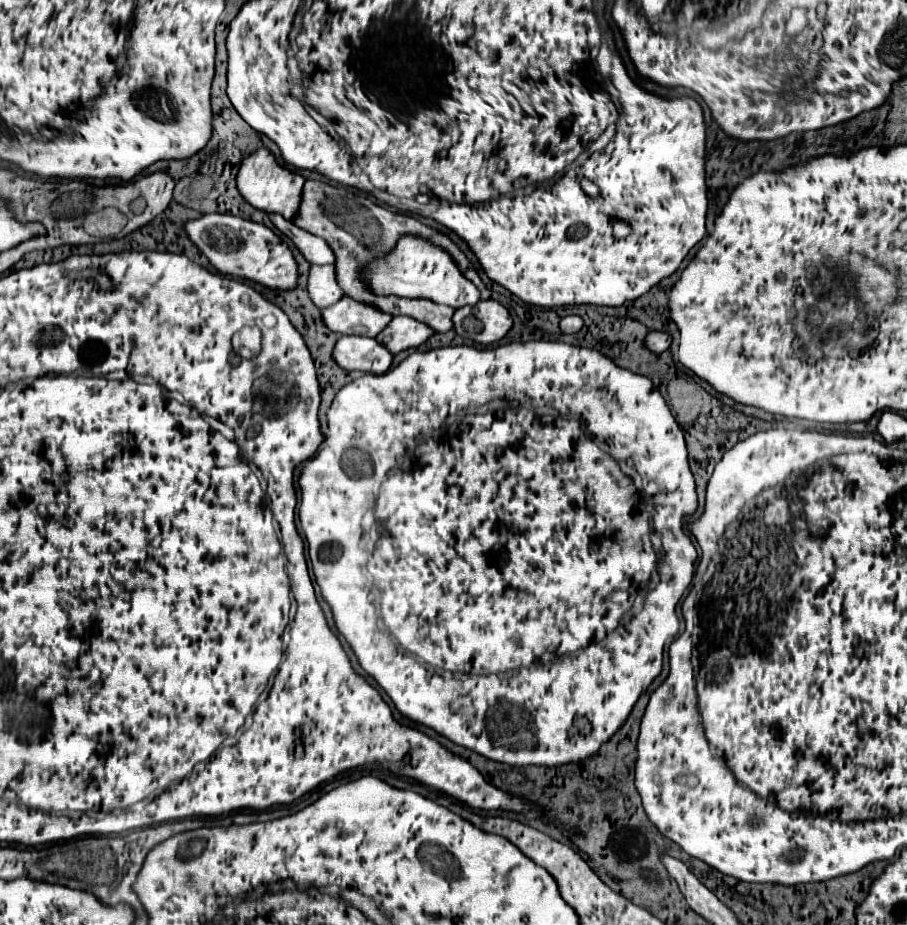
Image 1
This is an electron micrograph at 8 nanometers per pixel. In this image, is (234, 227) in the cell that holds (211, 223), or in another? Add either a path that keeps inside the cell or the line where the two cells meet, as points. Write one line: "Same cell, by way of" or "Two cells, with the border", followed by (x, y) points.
Same cell, by way of (223, 221)

